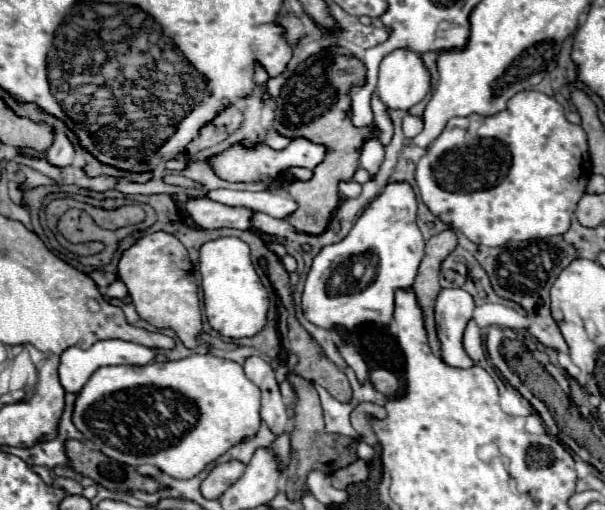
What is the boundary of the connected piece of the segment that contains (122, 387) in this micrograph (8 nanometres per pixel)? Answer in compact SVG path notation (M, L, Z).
M192 354L188 358L176 360L176 362L150 362L146 366L104 366L98 368L92 378L86 382L86 386L82 388L82 392L76 396L76 404L74 404L74 426L84 434L86 440L94 442L100 452L104 452L108 458L114 458L118 462L130 464L130 466L142 466L142 464L152 464L156 468L160 468L162 472L170 474L172 478L194 478L196 474L200 474L210 462L214 462L216 458L220 458L222 454L226 454L234 444L238 444L242 438L246 436L254 436L260 428L260 388L246 378L244 370L240 364L212 356L212 354Z

